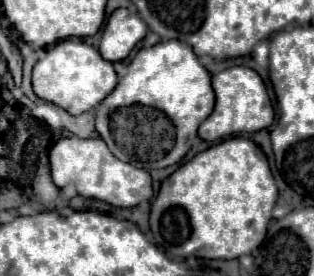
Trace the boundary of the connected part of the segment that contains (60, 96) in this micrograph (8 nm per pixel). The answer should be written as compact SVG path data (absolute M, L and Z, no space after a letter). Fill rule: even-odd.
M62 40L52 50L48 50L46 58L36 62L32 72L34 94L46 102L52 102L64 108L68 114L82 114L90 108L98 106L110 90L114 90L118 76L110 62L106 62L96 48L82 40Z

